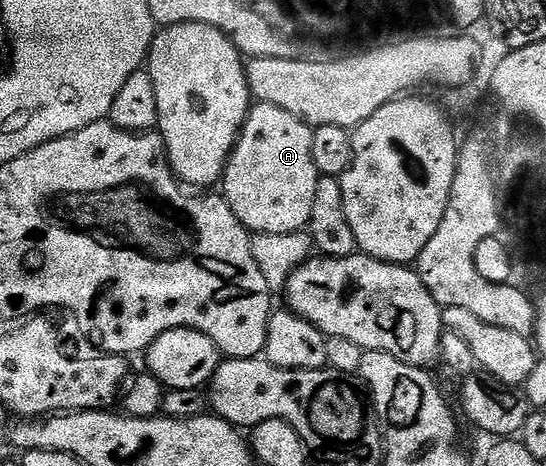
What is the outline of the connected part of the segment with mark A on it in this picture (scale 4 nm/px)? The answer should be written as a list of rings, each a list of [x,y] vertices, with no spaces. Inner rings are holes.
[[[260,102],[254,103],[225,164],[223,195],[235,218],[256,234],[291,234],[309,227],[319,173],[311,158],[313,128],[299,118]]]

